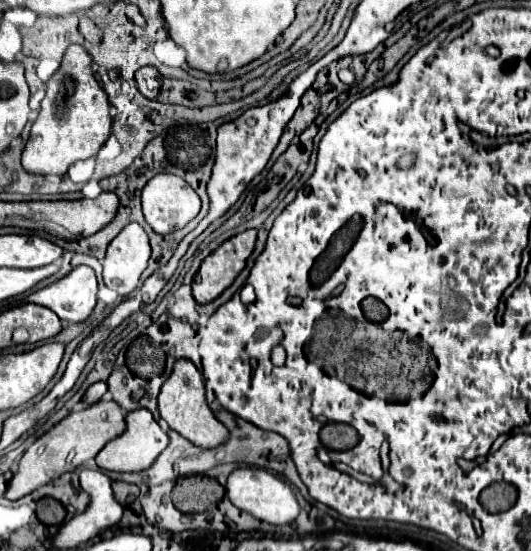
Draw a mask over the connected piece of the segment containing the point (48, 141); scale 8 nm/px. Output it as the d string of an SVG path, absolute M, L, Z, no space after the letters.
M71 45L65 51L61 67L47 81L47 93L41 101L39 115L31 127L29 141L23 149L21 165L29 173L59 175L63 177L79 159L97 157L101 145L111 135L111 115L107 93L99 87L93 69L93 61L81 45Z

